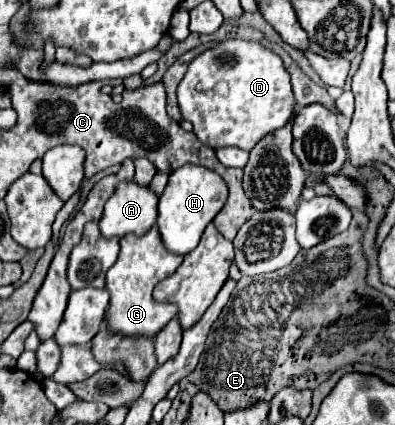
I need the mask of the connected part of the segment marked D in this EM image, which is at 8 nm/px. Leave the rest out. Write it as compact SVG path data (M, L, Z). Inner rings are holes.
M224 40L216 46L198 54L186 70L178 86L178 104L184 120L192 122L198 140L210 148L238 146L242 150L252 150L266 134L286 126L296 114L296 100L290 86L290 74L286 72L282 58L268 46L252 40Z

